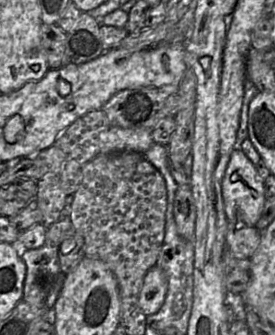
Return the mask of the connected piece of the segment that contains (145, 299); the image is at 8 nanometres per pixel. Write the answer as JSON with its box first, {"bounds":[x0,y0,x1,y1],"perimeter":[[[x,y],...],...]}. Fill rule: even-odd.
{"bounds":[139,265,168,316],"perimeter":[[[155,265],[145,275],[139,295],[139,306],[146,316],[160,310],[167,290],[168,281],[166,275],[160,267]]]}

